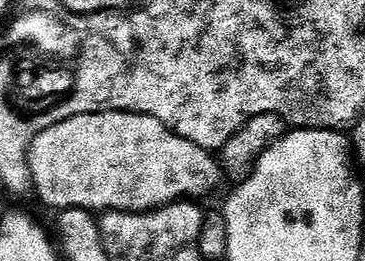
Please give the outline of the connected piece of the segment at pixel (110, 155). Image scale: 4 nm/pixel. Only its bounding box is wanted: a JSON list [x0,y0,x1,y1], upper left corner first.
[29,111,224,213]

